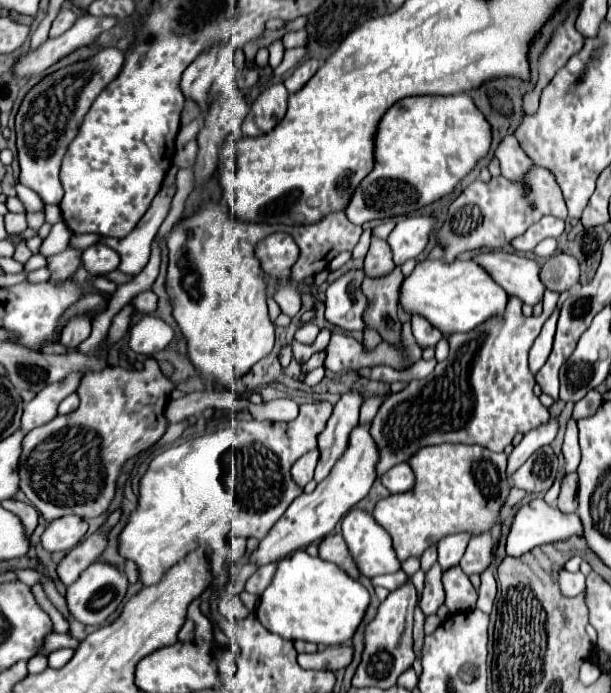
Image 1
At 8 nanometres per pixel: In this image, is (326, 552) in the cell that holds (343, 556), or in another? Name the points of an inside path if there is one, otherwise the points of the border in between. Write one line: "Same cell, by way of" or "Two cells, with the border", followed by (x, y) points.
Same cell, by way of (335, 549)

